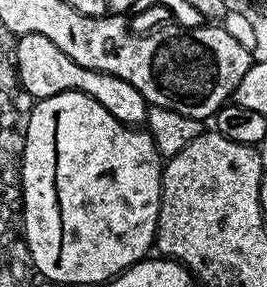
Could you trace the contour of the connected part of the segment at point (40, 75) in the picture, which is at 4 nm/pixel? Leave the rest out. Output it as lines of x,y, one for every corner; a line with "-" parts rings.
40,33
23,35
18,39
16,49
16,61
18,62
18,80
22,88
30,94
31,100
47,99
56,93
65,91
83,91
85,95
91,95
112,117
116,117
118,123
127,125
142,125
148,112
146,98
140,93
140,89
132,89
128,81
120,77
112,77
103,71
93,71
84,65
76,65
68,53
56,49
48,37
40,37

